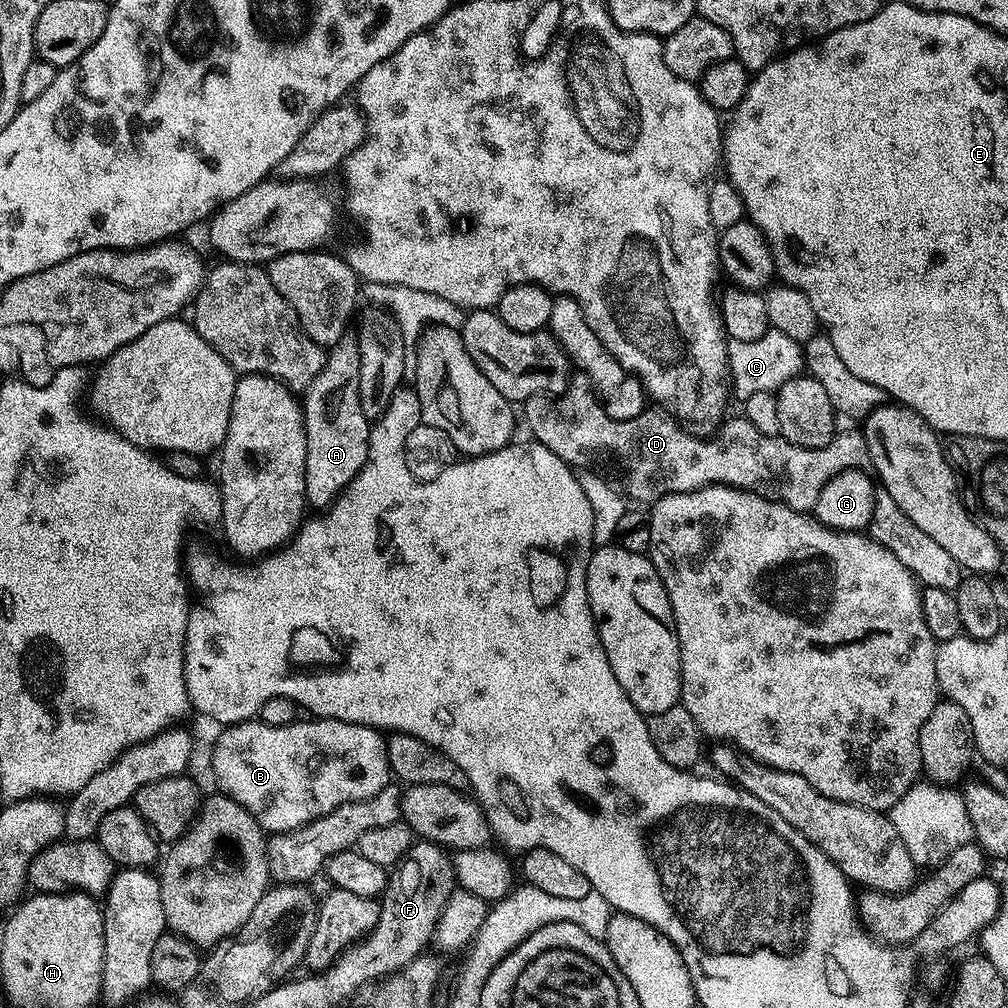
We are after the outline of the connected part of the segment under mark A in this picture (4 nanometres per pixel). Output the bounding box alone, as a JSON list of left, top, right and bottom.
[302,334,370,510]

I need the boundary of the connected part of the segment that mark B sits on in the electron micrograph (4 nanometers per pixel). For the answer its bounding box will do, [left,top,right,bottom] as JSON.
[212,718,390,834]

